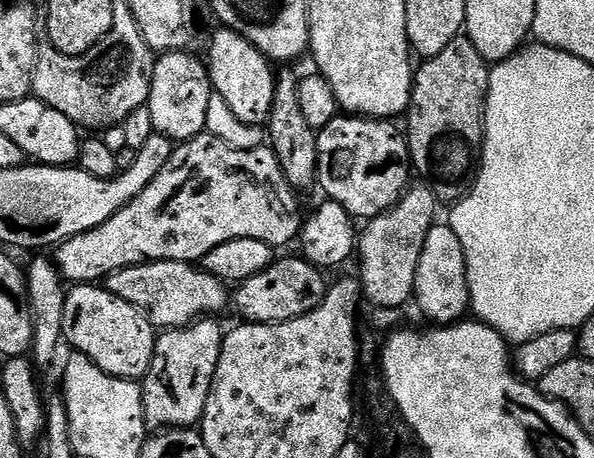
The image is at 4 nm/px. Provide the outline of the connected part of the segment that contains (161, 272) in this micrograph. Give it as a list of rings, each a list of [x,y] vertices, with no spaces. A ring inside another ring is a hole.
[[[147,261],[144,265],[125,267],[121,271],[113,271],[113,275],[107,277],[105,287],[113,295],[117,295],[117,299],[133,303],[133,307],[140,309],[159,331],[180,329],[200,320],[204,315],[219,315],[215,313],[221,312],[226,305],[229,305],[228,286],[190,261]]]

